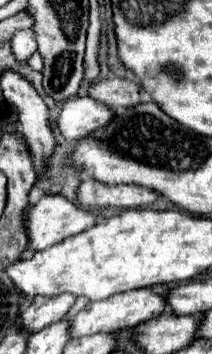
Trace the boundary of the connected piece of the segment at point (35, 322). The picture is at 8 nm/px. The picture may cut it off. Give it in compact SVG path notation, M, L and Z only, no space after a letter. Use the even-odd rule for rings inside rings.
M60 295L60 299L34 299L34 303L20 313L20 329L36 333L50 323L60 321L74 301L76 299L72 299L72 295Z

